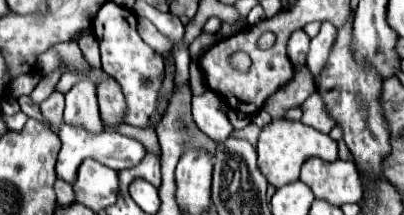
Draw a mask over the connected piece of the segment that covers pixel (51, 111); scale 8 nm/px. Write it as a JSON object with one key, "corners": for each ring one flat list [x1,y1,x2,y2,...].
{"corners":[[54,91,48,99,44,99,40,103,40,109,42,109,42,115,46,115,44,119,56,129,60,127,62,123,62,111,64,111,64,93,60,91]]}

